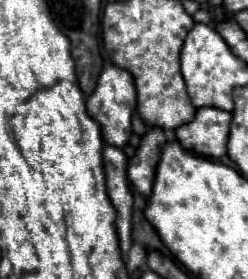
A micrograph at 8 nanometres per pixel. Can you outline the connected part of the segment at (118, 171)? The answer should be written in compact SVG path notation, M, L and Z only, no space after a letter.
M105 145L103 163L107 175L107 191L117 211L115 225L117 225L121 255L123 259L127 259L125 255L131 249L131 207L133 207L133 195L129 191L129 181L127 181L127 157L121 149Z

